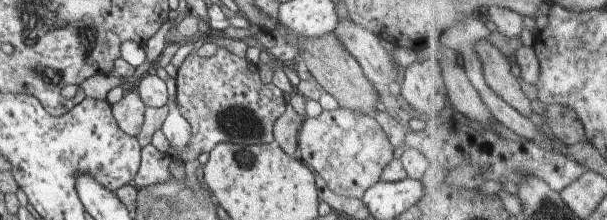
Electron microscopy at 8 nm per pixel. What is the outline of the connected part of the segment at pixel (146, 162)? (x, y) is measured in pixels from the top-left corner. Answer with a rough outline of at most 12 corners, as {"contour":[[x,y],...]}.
{"contour":[[151,143],[141,148],[133,179],[139,188],[173,178],[174,160]]}

